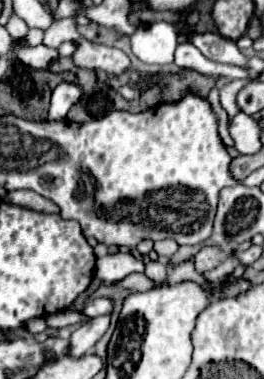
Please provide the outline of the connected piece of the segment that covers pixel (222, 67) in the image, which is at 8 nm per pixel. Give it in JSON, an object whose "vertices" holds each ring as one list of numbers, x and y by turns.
{"vertices":[[179,44,175,50,175,64,179,68,193,68,201,74,209,76,225,76,225,78,247,78,247,70,241,66,231,64,219,64,213,60,207,60,193,44]]}

